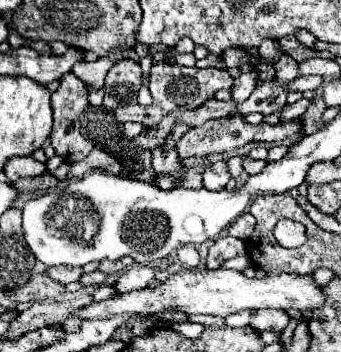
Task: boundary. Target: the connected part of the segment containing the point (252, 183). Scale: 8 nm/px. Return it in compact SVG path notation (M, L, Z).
M286 157L268 163L262 173L250 175L246 183L240 189L234 191L206 191L206 189L174 189L174 191L162 191L154 187L154 183L114 177L104 171L94 171L86 175L80 181L72 181L62 189L56 189L56 193L44 193L24 205L22 219L24 219L24 233L26 241L36 255L38 261L42 261L46 267L56 265L74 265L82 267L90 261L104 261L104 259L120 259L124 255L132 257L134 261L142 265L150 265L162 257L168 257L174 249L180 249L182 245L200 245L208 239L218 237L222 229L226 229L238 215L242 215L242 209L250 205L250 201L260 193L286 193L288 189L296 189L302 185L302 165L288 165Z

